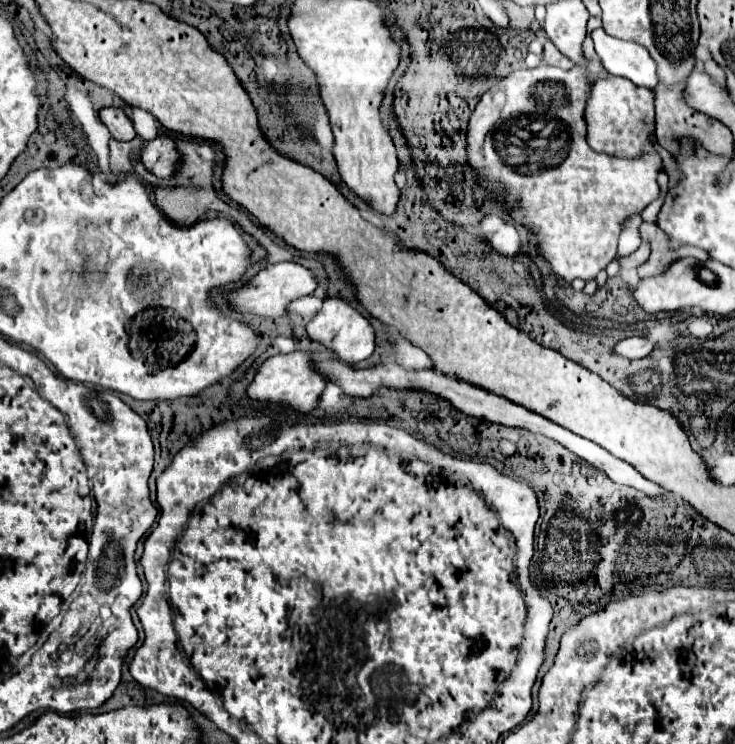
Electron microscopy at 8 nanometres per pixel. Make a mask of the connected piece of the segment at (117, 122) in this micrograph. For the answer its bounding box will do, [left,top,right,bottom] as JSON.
[99,107,137,141]

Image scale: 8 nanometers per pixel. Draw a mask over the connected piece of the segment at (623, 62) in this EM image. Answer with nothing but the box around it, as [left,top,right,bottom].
[591,27,657,87]

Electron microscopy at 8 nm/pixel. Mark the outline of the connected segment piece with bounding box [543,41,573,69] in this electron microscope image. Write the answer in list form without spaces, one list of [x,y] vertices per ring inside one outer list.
[[[551,41],[545,43],[543,61],[545,61],[547,65],[555,65],[555,67],[561,67],[561,69],[571,69],[571,67],[573,67],[573,61],[569,61],[569,57],[565,57]]]

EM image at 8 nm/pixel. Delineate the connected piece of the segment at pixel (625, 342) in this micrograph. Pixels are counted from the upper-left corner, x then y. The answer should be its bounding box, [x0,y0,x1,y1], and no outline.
[613,337,655,359]

